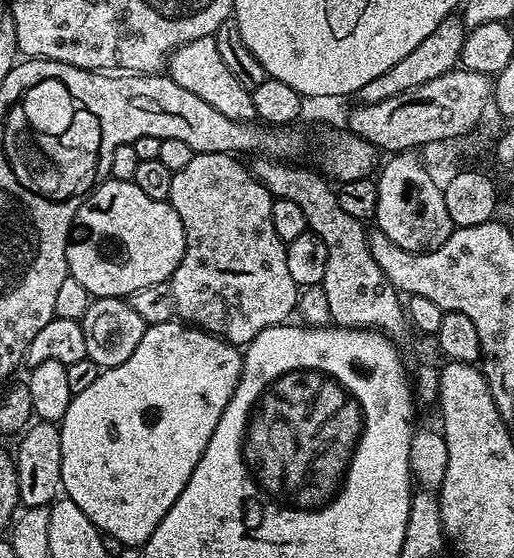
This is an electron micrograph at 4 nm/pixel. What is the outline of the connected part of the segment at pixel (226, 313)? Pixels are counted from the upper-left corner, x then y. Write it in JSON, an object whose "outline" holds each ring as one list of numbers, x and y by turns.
{"outline":[[199,152,184,170,174,173,169,203,180,214,186,235,186,253,168,285,179,321,220,336,229,344,245,346,260,330,287,323,298,307,300,285,292,282,286,245,272,226,275,197,254,177,253,171,229,152]]}

